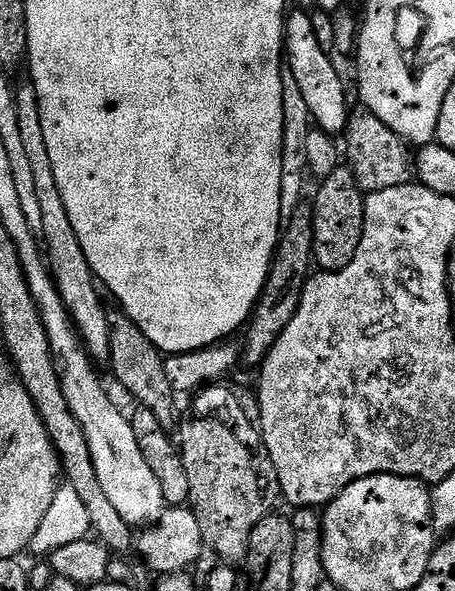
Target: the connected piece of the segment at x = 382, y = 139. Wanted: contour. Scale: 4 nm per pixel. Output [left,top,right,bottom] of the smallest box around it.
[343,108,415,194]

